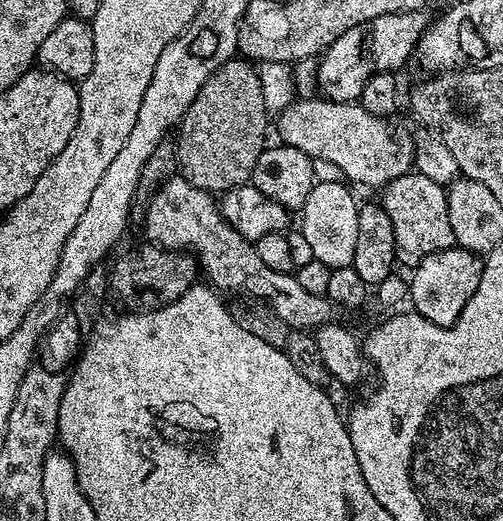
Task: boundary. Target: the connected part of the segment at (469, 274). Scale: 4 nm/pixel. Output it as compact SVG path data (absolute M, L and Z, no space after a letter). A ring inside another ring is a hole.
M452 247L442 249L439 253L429 255L424 261L414 266L409 277L409 301L414 312L438 325L452 325L465 311L465 303L473 299L481 283L484 258L468 249Z

